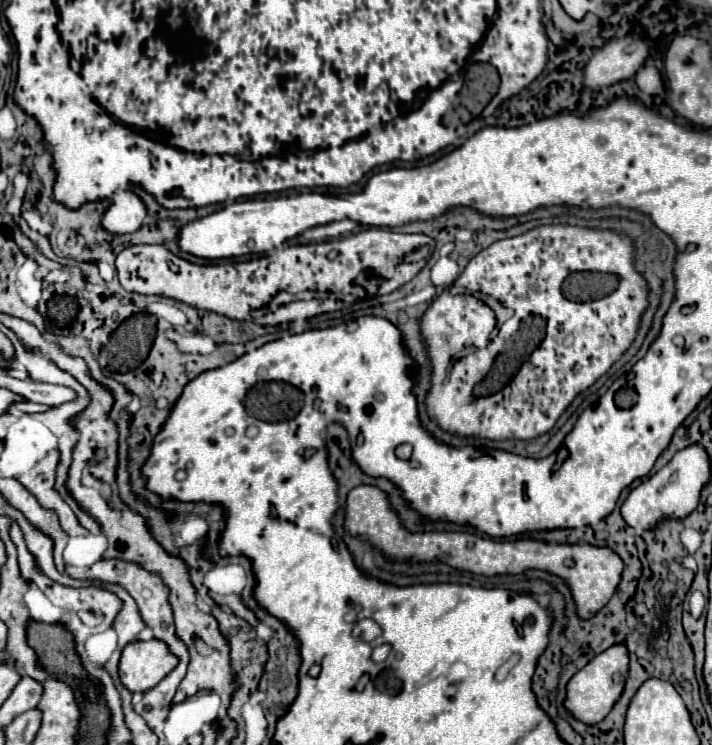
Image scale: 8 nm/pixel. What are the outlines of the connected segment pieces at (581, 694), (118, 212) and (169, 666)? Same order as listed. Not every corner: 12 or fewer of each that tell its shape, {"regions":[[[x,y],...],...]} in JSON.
{"regions":[[[613,645],[569,679],[565,709],[585,725],[611,711],[629,657]],[[119,191],[103,215],[109,233],[135,233],[145,217],[143,201]],[[133,641],[121,653],[119,679],[145,693],[173,671],[163,641]]]}

